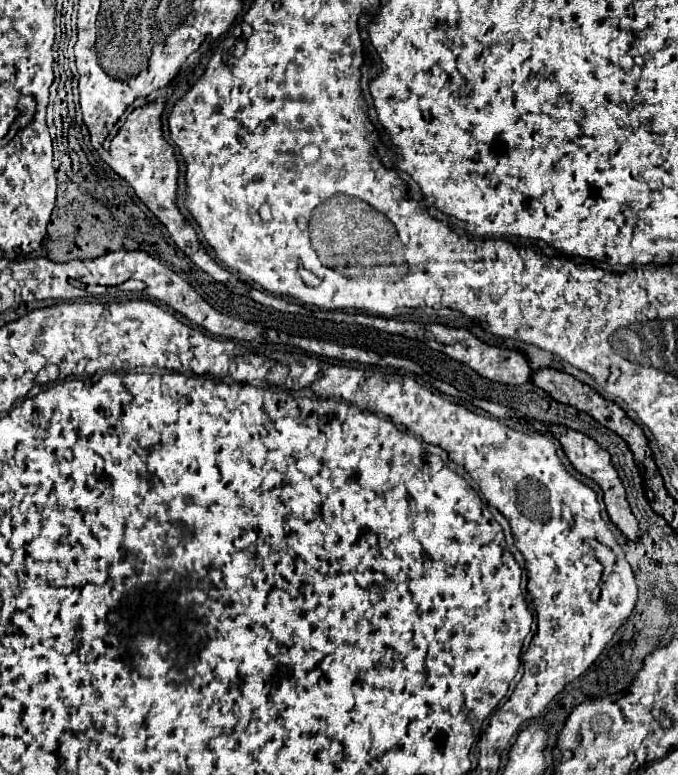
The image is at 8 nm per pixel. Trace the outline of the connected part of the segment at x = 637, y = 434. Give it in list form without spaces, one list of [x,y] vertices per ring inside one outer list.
[[[540,369],[538,373],[532,375],[532,381],[534,381],[534,385],[538,385],[538,387],[544,389],[546,393],[550,393],[556,401],[566,403],[566,405],[572,405],[572,407],[576,407],[576,409],[580,409],[580,411],[592,415],[598,423],[602,423],[604,427],[608,427],[608,429],[612,429],[614,433],[618,433],[628,445],[648,445],[648,439],[646,439],[644,431],[642,431],[614,401],[608,401],[608,399],[600,397],[592,387],[580,383],[580,381],[574,379],[572,375],[562,373],[562,371],[556,371],[556,369]]]

